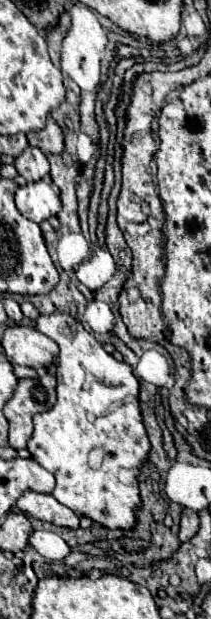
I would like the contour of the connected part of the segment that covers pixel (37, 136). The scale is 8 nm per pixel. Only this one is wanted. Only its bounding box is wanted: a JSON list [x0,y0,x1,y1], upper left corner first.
[27,117,65,155]

